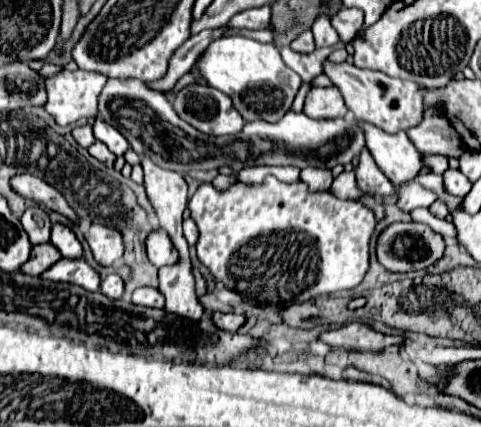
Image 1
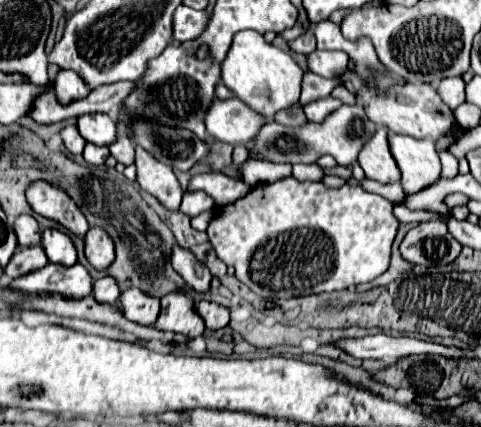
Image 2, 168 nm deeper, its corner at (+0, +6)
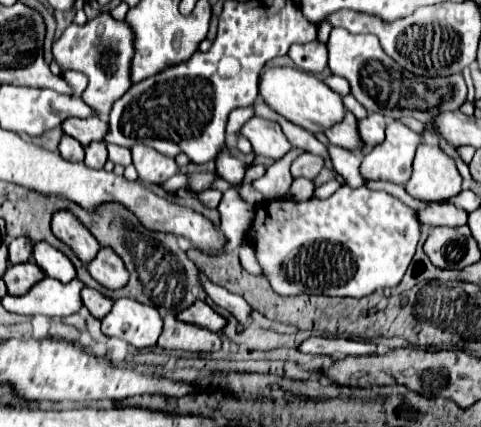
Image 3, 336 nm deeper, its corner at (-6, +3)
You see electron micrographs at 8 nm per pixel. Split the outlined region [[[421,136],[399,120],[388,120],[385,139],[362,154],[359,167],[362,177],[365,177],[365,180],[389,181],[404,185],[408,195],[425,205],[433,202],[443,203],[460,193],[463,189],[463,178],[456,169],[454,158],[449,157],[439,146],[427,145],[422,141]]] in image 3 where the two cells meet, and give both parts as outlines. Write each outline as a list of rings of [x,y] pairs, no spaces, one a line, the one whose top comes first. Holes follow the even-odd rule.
[[[388,120],[385,139],[362,154],[359,167],[362,177],[406,186],[412,178],[415,151],[422,142],[416,133],[399,120]]]
[[[419,143],[412,165],[412,178],[406,183],[408,195],[429,205],[443,203],[463,189],[463,178],[454,158],[449,157],[442,148]]]

